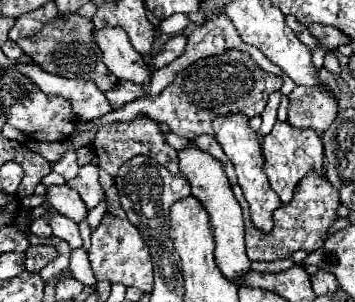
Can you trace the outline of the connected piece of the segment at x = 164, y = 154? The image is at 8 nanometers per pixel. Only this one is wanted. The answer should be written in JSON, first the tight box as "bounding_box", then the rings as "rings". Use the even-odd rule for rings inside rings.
{"bounding_box":[93,116,179,178],"rings":[[[137,116],[131,122],[115,122],[109,126],[103,126],[97,132],[97,138],[93,142],[93,150],[99,158],[99,168],[103,168],[111,178],[117,178],[117,170],[121,164],[125,164],[127,160],[131,160],[137,154],[145,154],[149,158],[155,158],[161,166],[165,166],[169,172],[177,172],[179,170],[179,156],[177,150],[173,146],[167,144],[165,136],[159,132],[157,122],[153,122],[147,116]]]}

